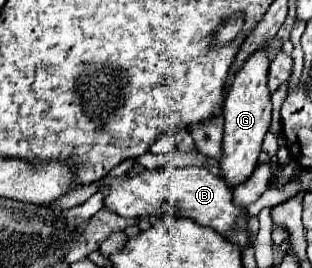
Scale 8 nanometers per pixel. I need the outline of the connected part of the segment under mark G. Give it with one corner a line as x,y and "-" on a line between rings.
261,49
253,53
231,81
231,87
225,97
225,107
223,107
225,131
221,143
223,157
219,159
219,169
229,189
235,189
237,185
245,183
259,163
261,143
271,125
271,93
267,89
267,69
269,69
267,51

